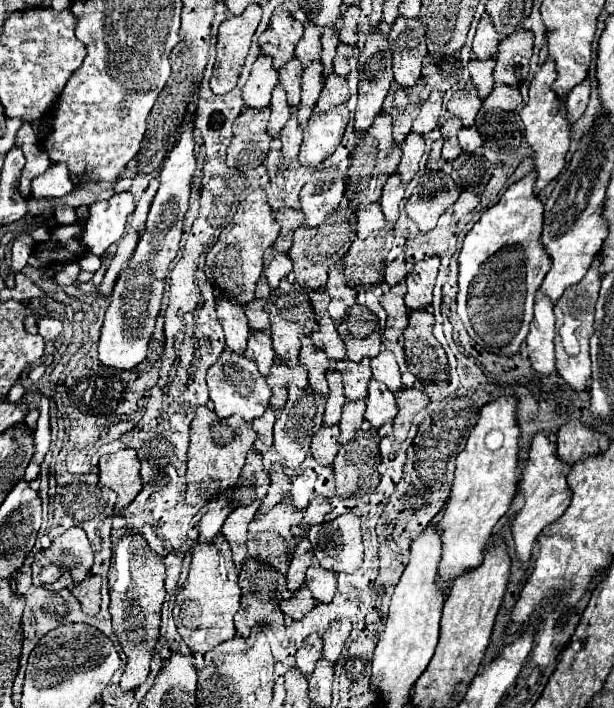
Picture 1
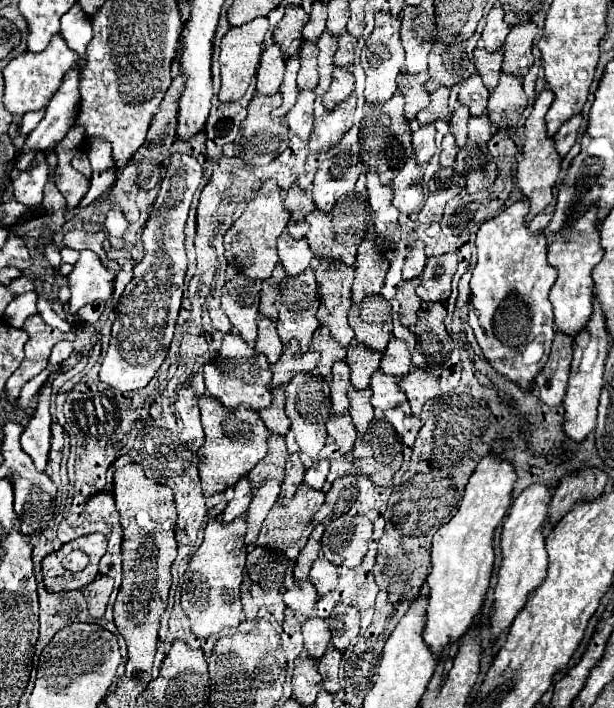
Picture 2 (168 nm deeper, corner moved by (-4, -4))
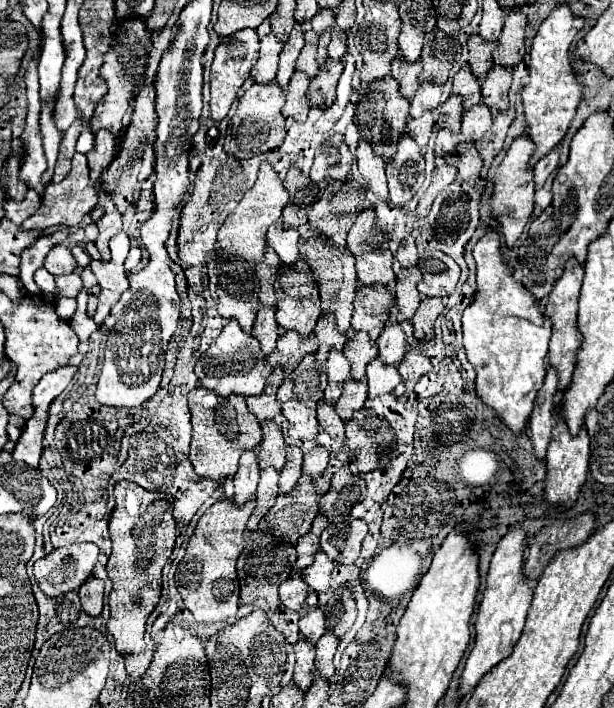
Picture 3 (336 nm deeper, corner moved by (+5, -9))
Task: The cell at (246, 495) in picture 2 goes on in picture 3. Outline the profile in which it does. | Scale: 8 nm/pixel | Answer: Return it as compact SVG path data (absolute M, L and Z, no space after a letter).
M254 450L244 452L240 456L238 472L234 476L234 488L236 488L234 502L236 502L236 506L246 504L254 496L256 486L258 486L258 474L260 474L260 468L256 462L256 452Z

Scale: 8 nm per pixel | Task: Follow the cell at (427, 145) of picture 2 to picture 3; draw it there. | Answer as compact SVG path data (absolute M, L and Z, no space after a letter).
M424 112L420 118L408 120L406 132L408 132L408 136L410 136L420 148L424 148L424 146L428 144L432 126L434 126L434 114L432 114L432 112Z

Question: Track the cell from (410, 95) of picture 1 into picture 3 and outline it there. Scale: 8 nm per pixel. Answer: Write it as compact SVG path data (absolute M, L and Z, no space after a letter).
M400 54L392 60L392 72L390 74L392 74L392 78L398 80L398 84L400 84L400 96L402 98L410 100L416 94L416 90L420 86L420 80L418 80L420 72L422 72L422 64L420 62L406 64Z

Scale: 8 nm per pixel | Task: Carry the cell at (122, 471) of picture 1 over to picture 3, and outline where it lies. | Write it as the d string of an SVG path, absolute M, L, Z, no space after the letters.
M132 480L114 484L116 506L110 516L112 554L106 570L112 580L108 632L114 636L118 654L140 654L146 650L144 626L150 612L156 608L162 590L162 568L172 554L176 540L176 520L172 516L174 498L162 492L148 492Z

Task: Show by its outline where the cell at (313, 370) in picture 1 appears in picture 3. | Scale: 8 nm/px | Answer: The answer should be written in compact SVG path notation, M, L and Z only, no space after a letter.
M322 314L318 318L316 328L314 328L314 336L318 340L318 352L314 354L318 366L324 366L330 350L342 350L342 346L346 342L346 334L340 334L336 330L332 314Z

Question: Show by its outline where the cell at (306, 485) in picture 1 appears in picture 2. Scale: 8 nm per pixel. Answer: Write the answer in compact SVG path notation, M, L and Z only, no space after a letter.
M321 459L317 463L313 463L307 471L305 471L305 485L313 487L313 489L321 489L325 479L327 479L327 473L329 473L329 461L327 459Z

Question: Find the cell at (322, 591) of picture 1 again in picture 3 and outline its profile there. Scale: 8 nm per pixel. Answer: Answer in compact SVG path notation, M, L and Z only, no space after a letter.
M320 550L314 558L314 564L302 570L302 578L304 582L318 594L326 592L330 588L330 574L332 574L334 562Z

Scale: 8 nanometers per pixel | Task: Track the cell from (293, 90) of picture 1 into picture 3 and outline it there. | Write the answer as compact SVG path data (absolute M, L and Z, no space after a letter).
M308 30L304 34L304 40L306 40L306 44L296 60L296 70L308 74L308 78L314 78L320 70L320 66L316 64L316 34L312 30Z

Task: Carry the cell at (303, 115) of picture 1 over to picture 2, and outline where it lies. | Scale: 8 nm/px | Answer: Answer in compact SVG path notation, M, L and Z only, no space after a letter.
M325 29L321 39L317 41L319 47L319 83L317 83L317 95L323 95L331 85L331 73L333 73L333 55L337 51L337 37Z

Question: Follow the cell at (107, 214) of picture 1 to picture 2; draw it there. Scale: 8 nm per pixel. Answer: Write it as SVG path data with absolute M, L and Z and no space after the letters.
M81 251L81 257L75 269L69 275L71 281L71 299L69 313L75 315L83 305L91 301L107 301L113 295L115 275L107 271L99 255L93 251Z

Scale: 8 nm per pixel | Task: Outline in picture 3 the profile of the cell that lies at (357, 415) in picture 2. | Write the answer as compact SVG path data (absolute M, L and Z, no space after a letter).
M348 378L344 382L344 390L342 390L342 396L340 400L334 404L338 416L344 420L344 422L350 422L354 412L362 410L364 402L366 402L366 394L368 394L368 386L364 380L354 380L354 378Z

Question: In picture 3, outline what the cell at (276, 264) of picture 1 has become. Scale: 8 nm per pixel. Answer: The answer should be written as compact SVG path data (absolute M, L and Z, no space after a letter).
M280 220L268 228L266 242L280 256L280 260L284 264L288 264L288 266L296 264L296 260L300 258L300 250L298 250L298 230L294 230L294 228L284 230Z

